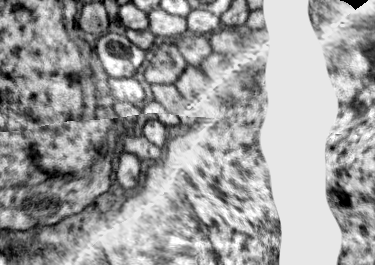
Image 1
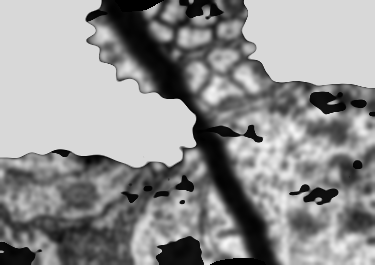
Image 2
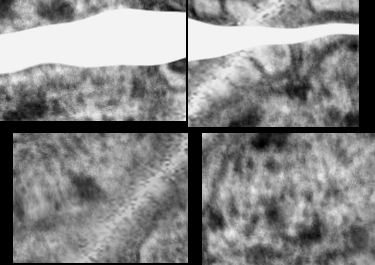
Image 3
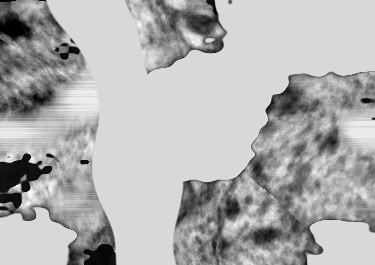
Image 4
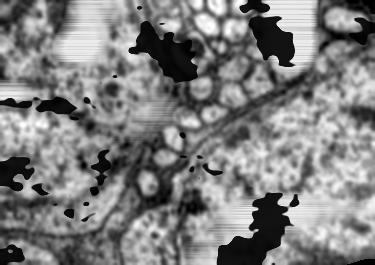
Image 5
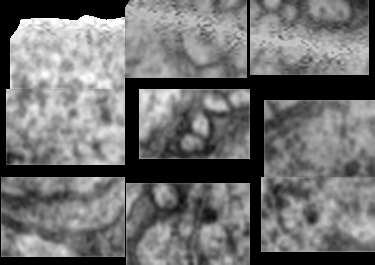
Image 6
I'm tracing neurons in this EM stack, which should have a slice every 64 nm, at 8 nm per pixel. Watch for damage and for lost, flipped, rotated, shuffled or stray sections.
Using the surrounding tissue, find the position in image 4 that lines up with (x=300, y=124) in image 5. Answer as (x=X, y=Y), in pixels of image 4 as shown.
(x=339, y=93)

